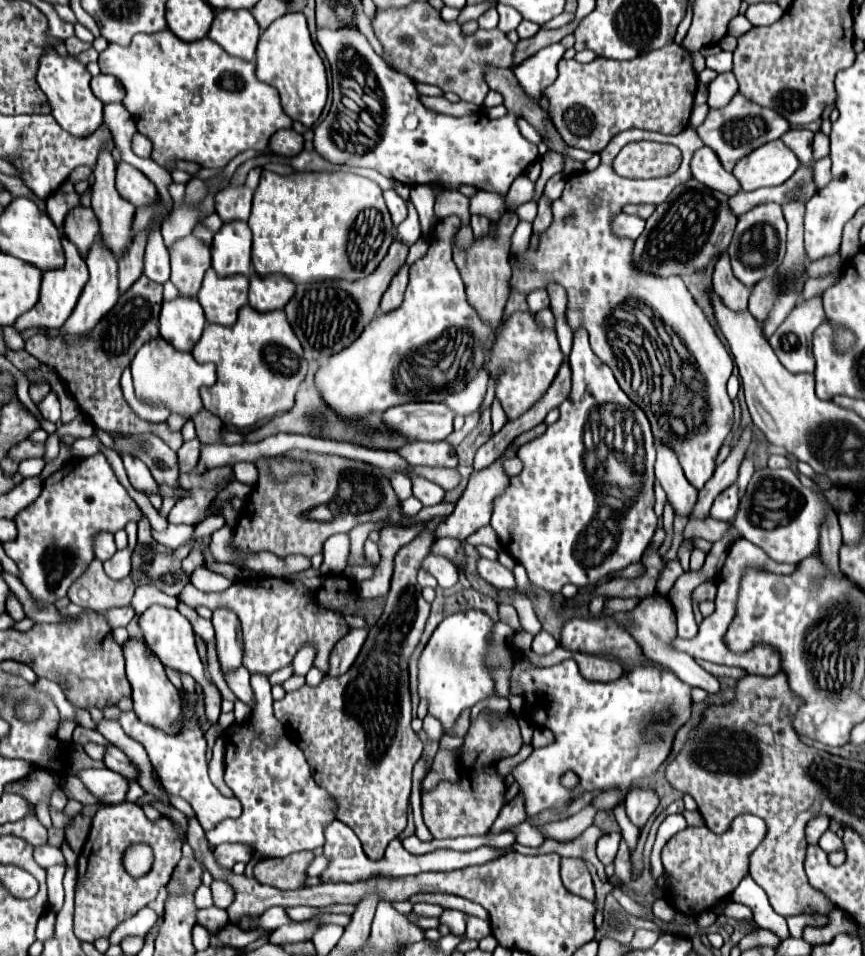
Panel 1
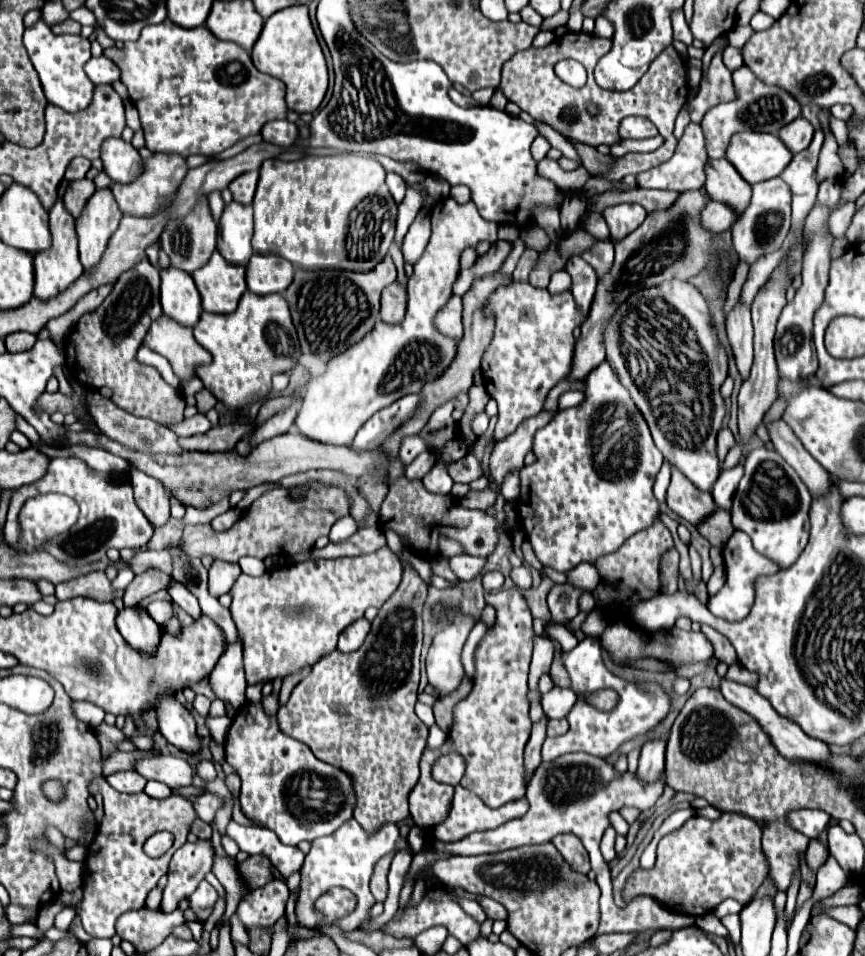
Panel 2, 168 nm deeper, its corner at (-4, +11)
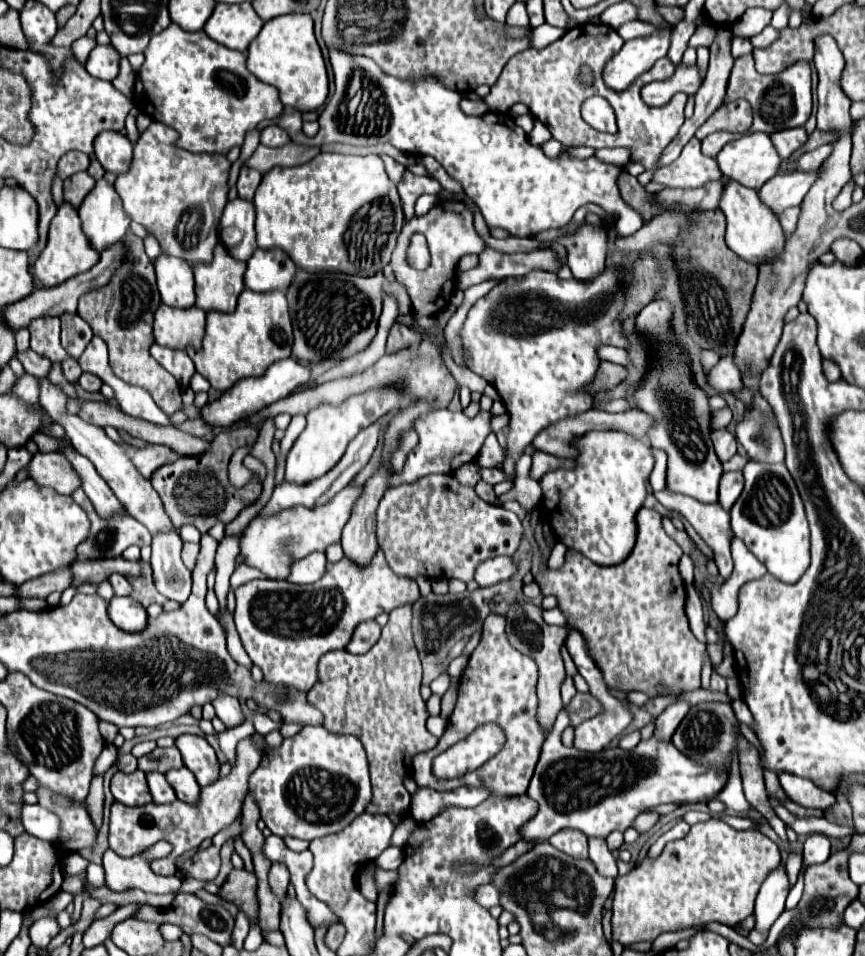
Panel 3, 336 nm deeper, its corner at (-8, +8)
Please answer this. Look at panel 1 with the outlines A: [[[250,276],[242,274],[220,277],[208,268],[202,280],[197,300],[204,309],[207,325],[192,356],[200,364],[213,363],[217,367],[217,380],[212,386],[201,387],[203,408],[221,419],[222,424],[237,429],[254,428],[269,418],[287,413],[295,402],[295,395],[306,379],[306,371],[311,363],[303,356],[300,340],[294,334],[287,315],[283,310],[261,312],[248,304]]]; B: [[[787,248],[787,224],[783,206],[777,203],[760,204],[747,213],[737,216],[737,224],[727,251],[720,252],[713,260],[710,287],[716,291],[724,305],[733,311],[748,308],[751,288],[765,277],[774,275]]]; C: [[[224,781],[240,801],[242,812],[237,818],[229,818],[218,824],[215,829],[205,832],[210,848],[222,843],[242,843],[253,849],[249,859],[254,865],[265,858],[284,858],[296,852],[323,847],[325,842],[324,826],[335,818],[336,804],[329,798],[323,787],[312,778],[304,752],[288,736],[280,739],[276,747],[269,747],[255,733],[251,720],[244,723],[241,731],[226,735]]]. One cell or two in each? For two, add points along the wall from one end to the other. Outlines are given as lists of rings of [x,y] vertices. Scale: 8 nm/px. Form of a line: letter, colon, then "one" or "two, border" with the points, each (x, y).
A: two, border (249, 304), (245, 304), (237, 312), (236, 320), (230, 325), (207, 324)
B: two, border (727, 251), (733, 274), (750, 288)
C: one

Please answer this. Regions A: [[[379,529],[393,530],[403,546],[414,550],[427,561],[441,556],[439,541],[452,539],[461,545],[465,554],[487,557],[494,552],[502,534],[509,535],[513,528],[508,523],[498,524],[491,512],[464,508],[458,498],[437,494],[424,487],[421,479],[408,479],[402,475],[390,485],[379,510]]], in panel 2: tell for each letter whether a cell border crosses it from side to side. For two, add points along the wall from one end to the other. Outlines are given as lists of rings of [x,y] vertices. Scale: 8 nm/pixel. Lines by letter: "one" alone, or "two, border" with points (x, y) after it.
A: one

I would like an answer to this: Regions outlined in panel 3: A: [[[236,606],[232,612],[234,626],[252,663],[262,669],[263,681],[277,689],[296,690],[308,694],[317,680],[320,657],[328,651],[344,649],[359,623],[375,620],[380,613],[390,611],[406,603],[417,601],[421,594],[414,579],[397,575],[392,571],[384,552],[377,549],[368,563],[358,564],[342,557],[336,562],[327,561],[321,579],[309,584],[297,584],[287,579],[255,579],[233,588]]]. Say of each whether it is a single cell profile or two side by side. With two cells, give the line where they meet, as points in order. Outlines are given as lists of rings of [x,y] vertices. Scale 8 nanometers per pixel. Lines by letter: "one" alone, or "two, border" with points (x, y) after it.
A: one

